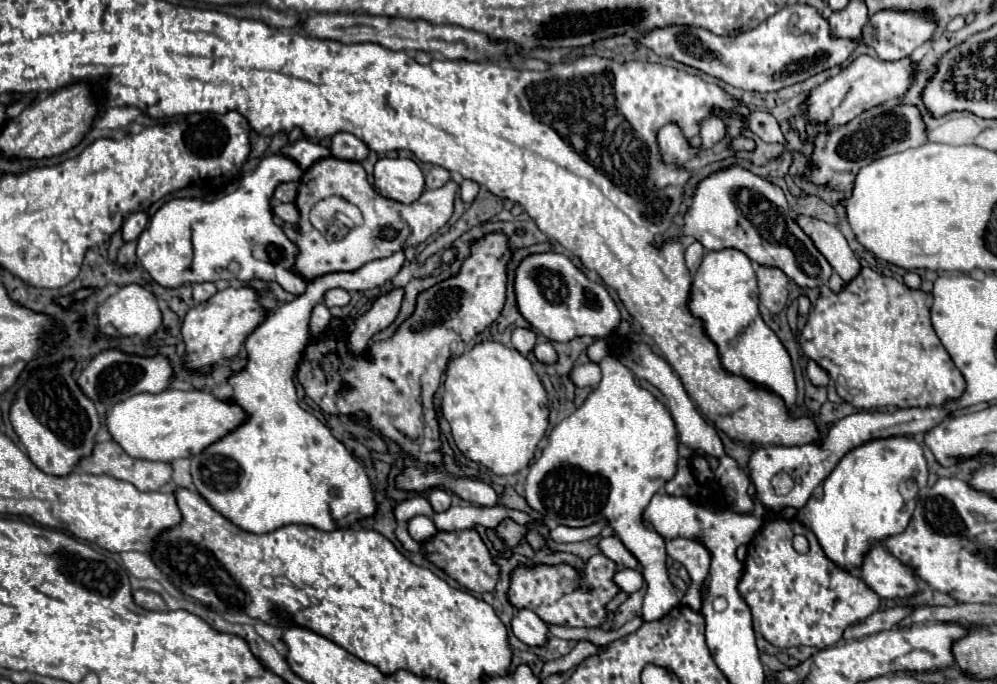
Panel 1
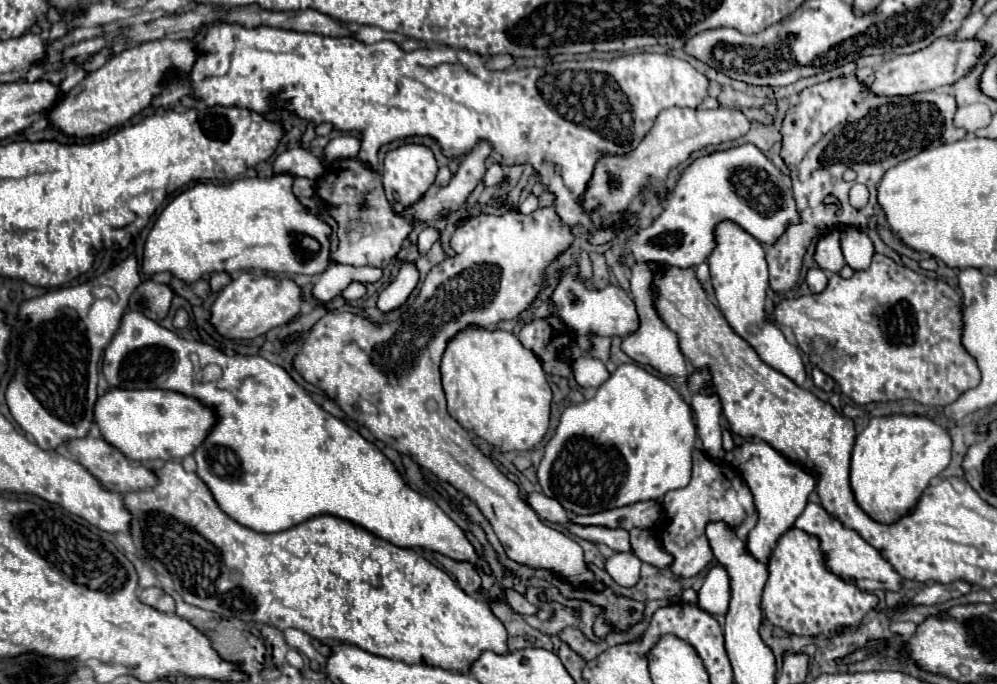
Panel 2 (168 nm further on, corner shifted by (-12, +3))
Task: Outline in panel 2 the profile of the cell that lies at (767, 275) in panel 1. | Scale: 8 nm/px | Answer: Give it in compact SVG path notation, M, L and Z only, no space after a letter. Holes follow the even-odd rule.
M836 76L804 88L798 94L798 102L788 108L780 128L780 156L790 170L800 224L788 226L784 236L766 248L770 288L774 292L786 292L796 284L802 258L816 236L846 226L866 226L874 230L884 220L876 200L878 182L884 172L926 148L962 140L966 130L954 126L954 114L956 98L946 90L912 96L876 96L868 84L856 80L856 76ZM848 168L856 172L856 182L866 184L870 190L870 204L862 210L852 208L848 202L852 182L842 178Z

